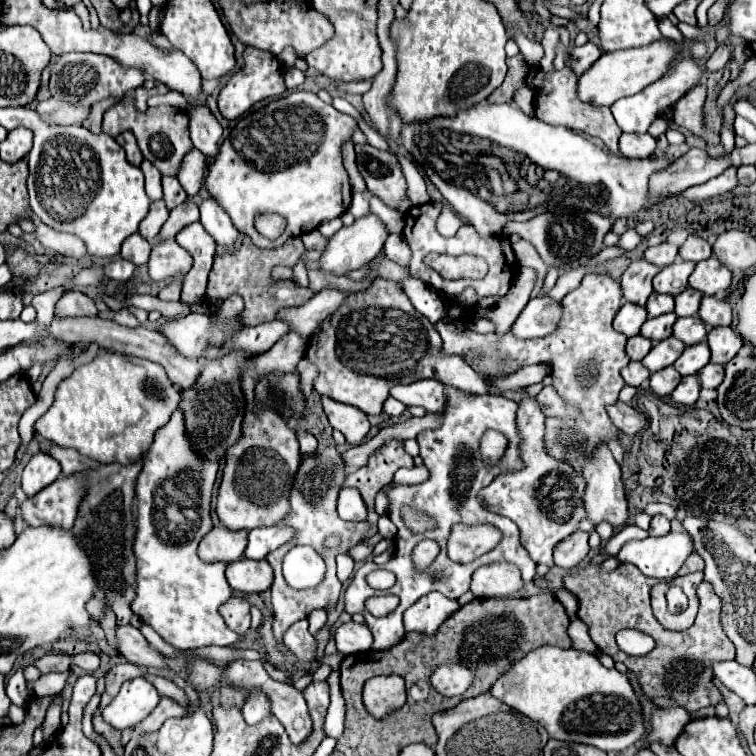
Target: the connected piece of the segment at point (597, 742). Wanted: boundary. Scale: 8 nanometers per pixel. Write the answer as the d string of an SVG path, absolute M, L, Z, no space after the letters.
M540 646L538 650L528 652L504 676L498 678L498 682L490 688L490 694L500 702L504 702L506 706L510 706L512 710L542 724L550 734L550 738L556 738L556 740L590 744L604 752L620 752L628 746L634 746L646 736L640 702L628 682L628 676L618 672L616 668L612 670L604 668L594 654L580 652L574 648L562 650L558 646Z

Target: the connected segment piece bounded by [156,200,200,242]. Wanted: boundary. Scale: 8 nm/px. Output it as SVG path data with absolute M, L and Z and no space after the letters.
M188 200L188 202L184 202L184 204L180 204L178 208L174 208L174 210L170 212L170 218L166 220L166 224L162 226L160 234L156 236L156 242L174 238L184 226L196 222L198 216L200 216L200 212L198 212L198 204L196 204L196 202L190 202L190 200Z

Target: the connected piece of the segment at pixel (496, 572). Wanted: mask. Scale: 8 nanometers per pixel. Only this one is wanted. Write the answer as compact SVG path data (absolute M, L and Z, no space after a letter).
M510 562L480 566L472 576L472 594L476 598L512 596L524 586L520 570Z

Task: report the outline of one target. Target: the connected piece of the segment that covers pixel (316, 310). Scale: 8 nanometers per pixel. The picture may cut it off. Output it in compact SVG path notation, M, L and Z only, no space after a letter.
M324 290L298 308L280 310L276 314L276 318L282 320L284 324L288 324L288 328L298 332L304 340L308 340L312 334L316 334L316 330L320 328L324 318L334 314L334 310L342 304L342 300L346 300L346 296L342 296L342 292Z

